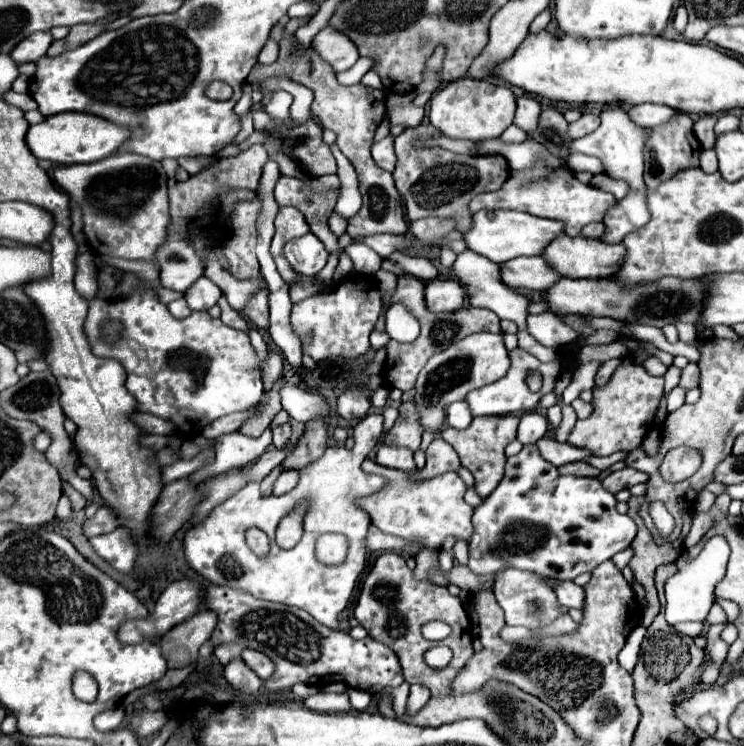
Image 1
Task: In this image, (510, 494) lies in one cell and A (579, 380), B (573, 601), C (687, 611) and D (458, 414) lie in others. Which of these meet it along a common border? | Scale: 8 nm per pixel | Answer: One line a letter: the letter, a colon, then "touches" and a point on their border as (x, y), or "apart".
A: apart
B: touches (565, 580)
C: apart
D: apart

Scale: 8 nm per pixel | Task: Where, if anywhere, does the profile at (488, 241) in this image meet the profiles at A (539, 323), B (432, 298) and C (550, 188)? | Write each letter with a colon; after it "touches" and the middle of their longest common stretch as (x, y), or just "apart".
A: apart
B: apart
C: touches (524, 212)

